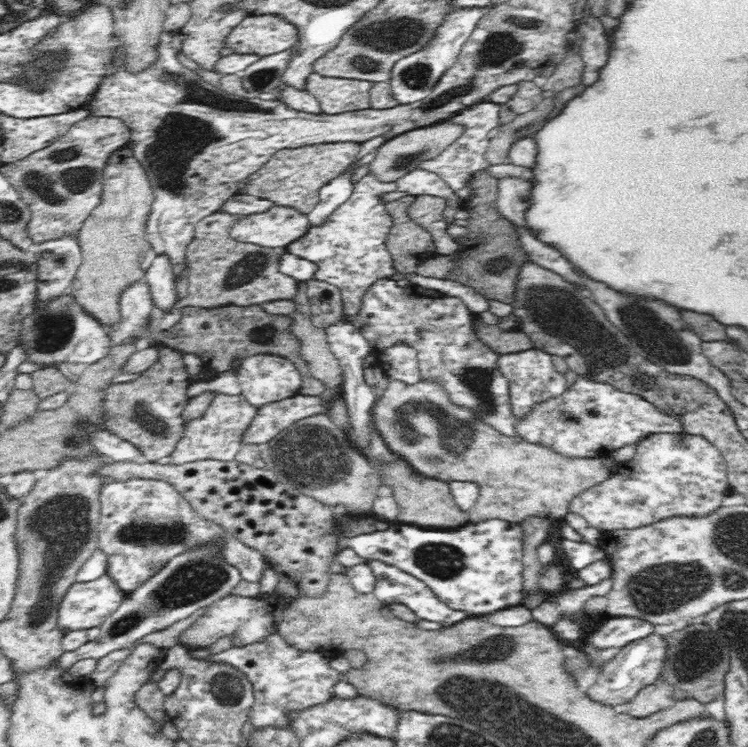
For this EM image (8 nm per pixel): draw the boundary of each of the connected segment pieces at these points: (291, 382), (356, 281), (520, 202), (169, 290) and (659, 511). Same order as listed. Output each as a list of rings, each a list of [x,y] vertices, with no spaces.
[[[252,354],[244,362],[240,362],[240,370],[236,374],[238,374],[240,386],[242,386],[244,398],[258,410],[272,402],[282,402],[292,396],[298,396],[300,388],[302,388],[302,376],[300,376],[300,370],[296,368],[296,364],[292,360],[276,356],[276,354]]]
[[[374,174],[360,178],[354,184],[352,196],[342,202],[342,206],[338,206],[320,226],[310,226],[302,238],[286,246],[290,254],[306,258],[318,266],[314,280],[338,288],[344,302],[344,318],[360,314],[362,298],[366,298],[366,290],[370,290],[370,286],[374,286],[378,280],[394,280],[394,274],[398,274],[398,270],[394,268],[394,258],[386,244],[394,226],[392,216],[384,212],[384,204],[380,204],[376,198],[378,194],[392,190],[398,190],[396,182],[384,184]]]
[[[516,176],[498,178],[498,200],[496,200],[498,212],[506,220],[526,228],[524,212],[528,208],[528,202],[526,202],[528,194],[530,194],[530,182]]]
[[[156,254],[156,258],[152,260],[152,264],[146,270],[144,282],[150,284],[150,292],[156,302],[156,310],[160,310],[160,314],[174,308],[174,304],[178,302],[176,274],[174,274],[174,268],[166,254]]]
[[[652,434],[636,444],[636,454],[630,462],[618,462],[612,476],[600,484],[586,488],[580,496],[570,502],[568,512],[582,516],[588,526],[598,528],[600,532],[612,530],[634,530],[650,526],[664,518],[674,516],[708,516],[722,508],[726,496],[732,488],[728,482],[728,462],[722,452],[702,436],[696,434]]]

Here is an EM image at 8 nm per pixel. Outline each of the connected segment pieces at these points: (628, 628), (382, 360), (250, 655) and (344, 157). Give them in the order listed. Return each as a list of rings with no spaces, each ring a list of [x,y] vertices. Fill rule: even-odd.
[[[612,616],[606,624],[602,624],[598,630],[594,630],[586,642],[594,650],[606,650],[606,648],[624,648],[630,642],[636,642],[640,638],[646,638],[654,634],[654,624],[642,618],[624,616],[616,618]]]
[[[396,344],[394,348],[386,348],[376,354],[376,364],[386,370],[390,380],[404,382],[414,386],[422,382],[422,372],[418,366],[418,352],[406,344]]]
[[[278,632],[270,634],[264,642],[258,642],[258,644],[254,642],[242,648],[234,646],[212,658],[230,662],[232,666],[240,668],[240,672],[244,672],[252,682],[256,702],[254,702],[254,708],[250,710],[250,724],[254,730],[260,730],[260,728],[292,730],[290,714],[330,702],[332,698],[336,698],[332,688],[338,686],[338,682],[342,682],[340,680],[342,674],[330,666],[326,654],[296,650],[288,646]]]
[[[330,142],[318,146],[302,146],[296,150],[278,150],[270,162],[266,162],[260,170],[256,170],[250,178],[238,184],[242,194],[258,196],[264,200],[272,200],[274,206],[292,206],[302,214],[310,214],[314,206],[320,202],[320,188],[330,180],[338,178],[360,154],[362,144],[358,142]]]

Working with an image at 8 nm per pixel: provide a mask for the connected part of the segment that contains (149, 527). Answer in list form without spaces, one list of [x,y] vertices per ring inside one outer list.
[[[112,480],[102,486],[100,492],[102,522],[100,522],[100,552],[106,554],[108,576],[124,592],[138,590],[148,578],[158,574],[176,554],[198,548],[202,544],[214,544],[220,550],[224,562],[230,562],[240,570],[242,580],[260,582],[270,562],[266,556],[244,542],[236,540],[222,526],[202,518],[192,504],[168,482],[160,480]]]

